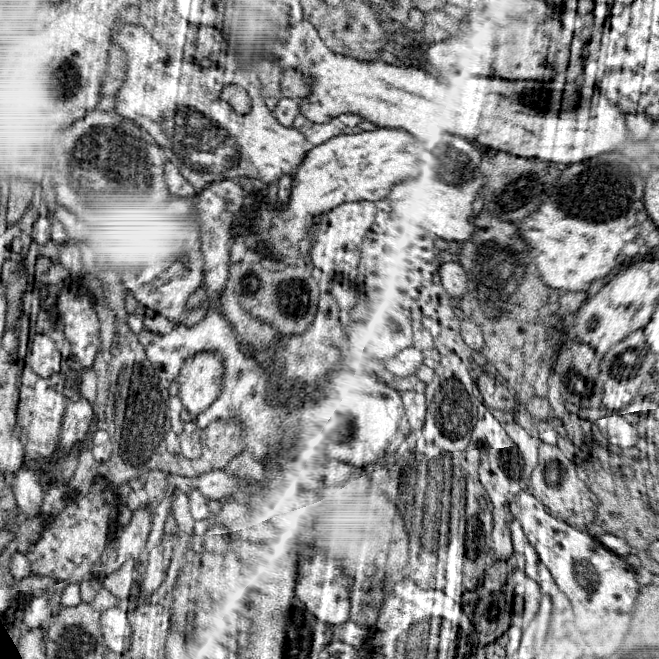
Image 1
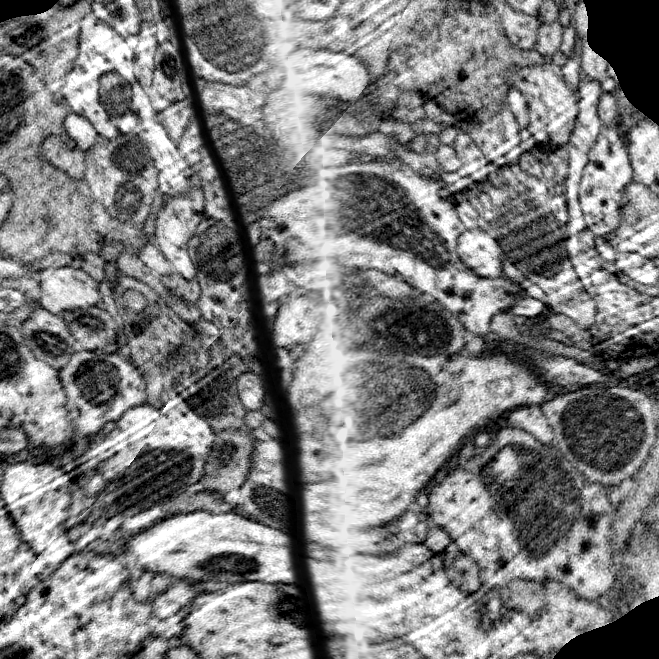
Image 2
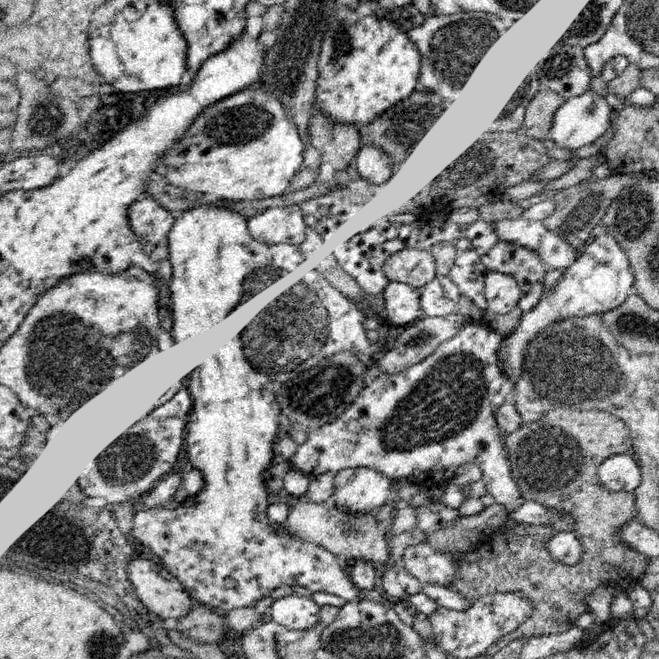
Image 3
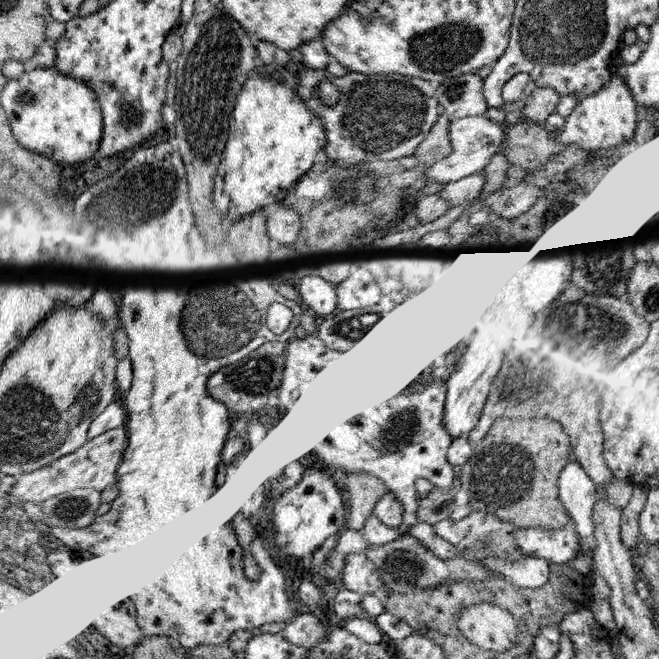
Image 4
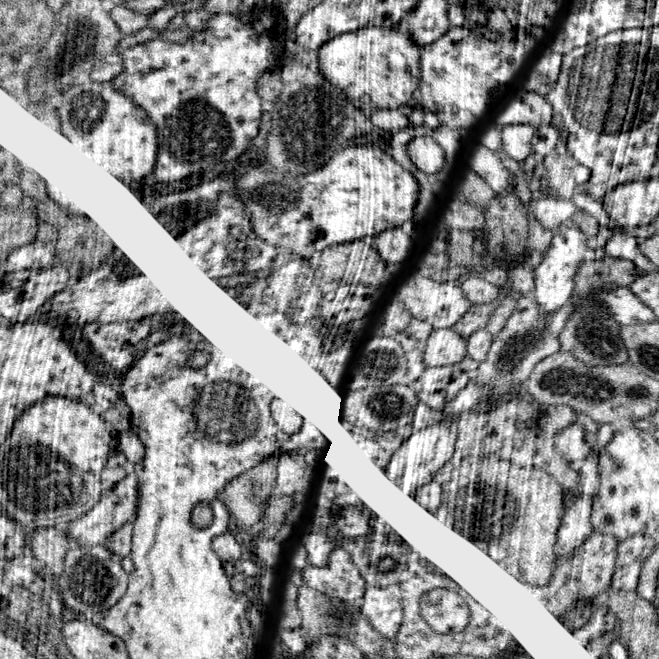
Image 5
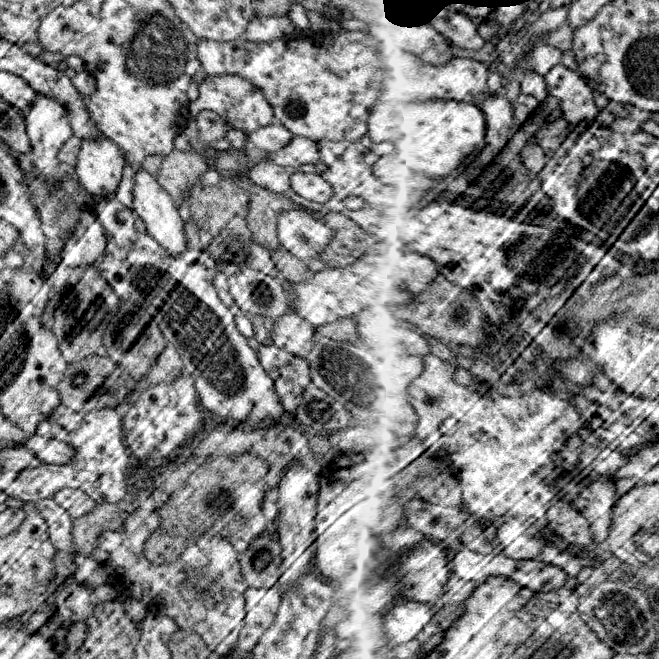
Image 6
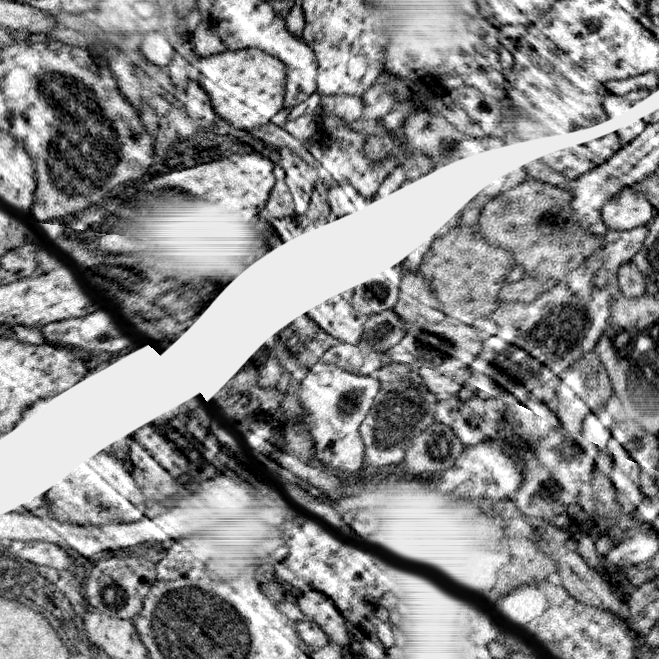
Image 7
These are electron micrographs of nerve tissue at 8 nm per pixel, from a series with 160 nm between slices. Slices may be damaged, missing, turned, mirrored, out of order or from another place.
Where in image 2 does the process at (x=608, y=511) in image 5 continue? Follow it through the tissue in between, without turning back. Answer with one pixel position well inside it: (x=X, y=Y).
(x=229, y=20)

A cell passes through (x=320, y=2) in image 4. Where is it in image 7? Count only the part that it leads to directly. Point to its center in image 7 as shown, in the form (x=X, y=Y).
(x=248, y=88)

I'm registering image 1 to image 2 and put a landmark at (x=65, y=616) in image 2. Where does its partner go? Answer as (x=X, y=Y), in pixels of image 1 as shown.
(x=641, y=79)

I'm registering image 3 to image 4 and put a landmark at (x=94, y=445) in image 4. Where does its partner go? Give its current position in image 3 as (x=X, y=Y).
(x=161, y=429)

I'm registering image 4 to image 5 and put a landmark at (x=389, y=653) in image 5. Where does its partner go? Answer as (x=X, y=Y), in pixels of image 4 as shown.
(x=450, y=593)

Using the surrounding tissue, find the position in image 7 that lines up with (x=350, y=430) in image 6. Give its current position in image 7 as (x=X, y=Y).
(x=391, y=464)

